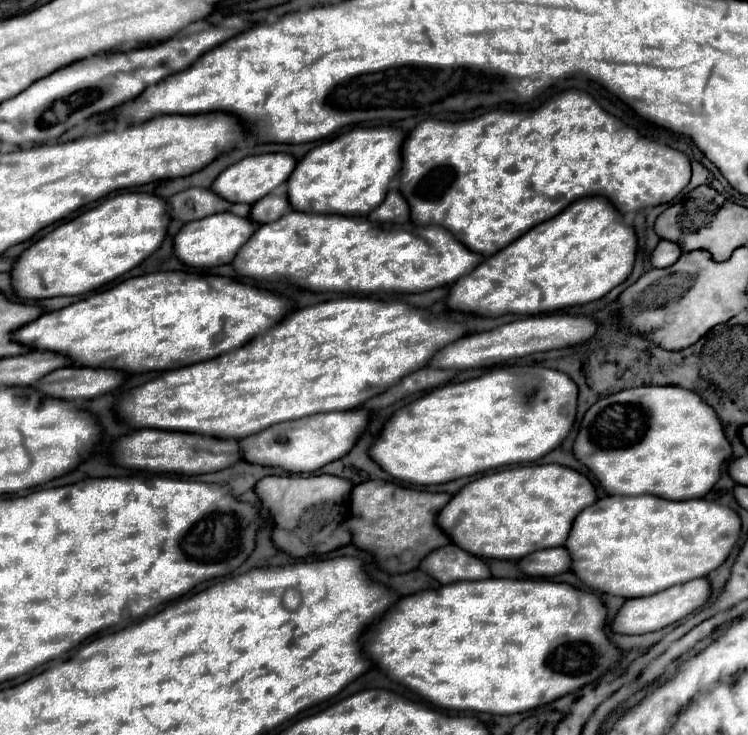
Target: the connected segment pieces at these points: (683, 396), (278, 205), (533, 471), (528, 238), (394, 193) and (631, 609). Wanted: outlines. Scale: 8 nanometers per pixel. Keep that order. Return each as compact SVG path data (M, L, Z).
M640 386L602 398L584 414L574 454L594 472L608 494L654 494L666 496L666 500L690 500L704 498L714 488L724 464L732 458L732 444L716 410L696 392L680 386Z
M268 194L252 206L250 218L258 224L266 224L266 222L278 220L282 214L286 214L286 210L290 210L290 202L288 202L286 194L282 194L282 196Z
M560 464L520 466L466 484L442 508L438 524L454 544L474 556L520 560L536 550L564 546L574 518L596 500L594 484L574 468Z
M586 196L564 208L562 214L556 214L554 218L530 228L524 236L514 240L510 246L502 248L498 254L482 260L470 272L470 276L464 276L454 284L448 304L464 312L478 312L482 316L500 316L508 312L512 314L554 312L568 306L594 302L630 276L636 262L636 250L638 250L636 230L624 222L622 214L618 214L612 202L606 200L604 196Z
M390 190L386 200L374 208L368 214L370 220L384 220L384 222L396 222L396 224L404 224L410 220L410 206L406 202L406 198L400 194L400 190Z
M696 578L696 580L690 580L690 582L678 584L678 586L670 586L668 590L662 590L662 594L626 600L622 610L618 612L612 628L616 632L622 632L622 634L646 634L646 632L662 630L662 628L686 618L688 614L696 612L698 608L702 608L708 602L710 592L712 592L710 580L708 578Z

